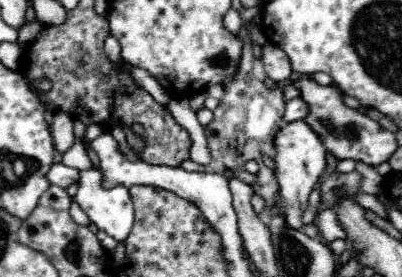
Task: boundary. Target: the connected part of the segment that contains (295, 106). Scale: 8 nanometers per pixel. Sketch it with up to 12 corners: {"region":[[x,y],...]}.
{"region":[[302,99],[286,103],[284,121],[306,117],[308,107]]}

